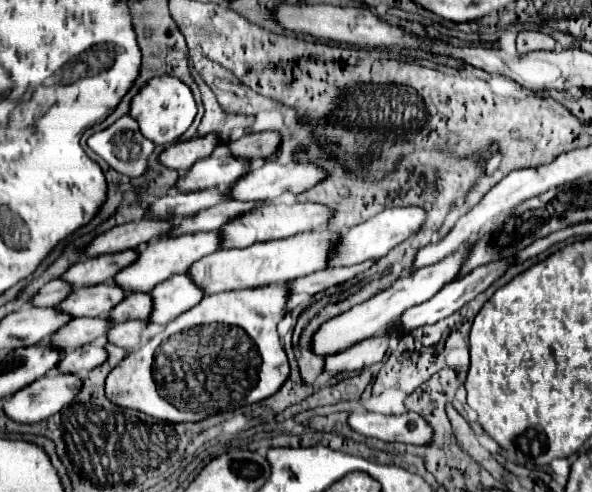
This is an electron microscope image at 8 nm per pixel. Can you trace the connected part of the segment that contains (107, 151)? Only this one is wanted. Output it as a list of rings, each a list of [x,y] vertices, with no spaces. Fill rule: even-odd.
[[[128,114],[118,118],[106,130],[92,134],[88,138],[88,146],[116,172],[130,178],[144,174],[148,156],[156,150],[156,146],[140,134],[138,124]]]

